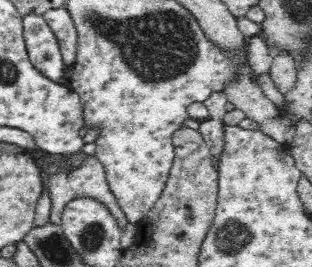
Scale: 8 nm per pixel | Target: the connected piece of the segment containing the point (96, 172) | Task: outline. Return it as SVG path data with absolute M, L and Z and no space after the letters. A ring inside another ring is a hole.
M82 151L82 158L78 162L69 162L73 153L69 154L49 154L42 158L46 176L46 190L51 200L50 222L61 224L61 218L66 204L74 198L81 196L90 196L95 198L102 205L105 205L109 212L118 220L118 225L124 229L128 224L128 218L122 212L115 200L115 196L107 182L107 174L103 168L103 164L95 157Z

